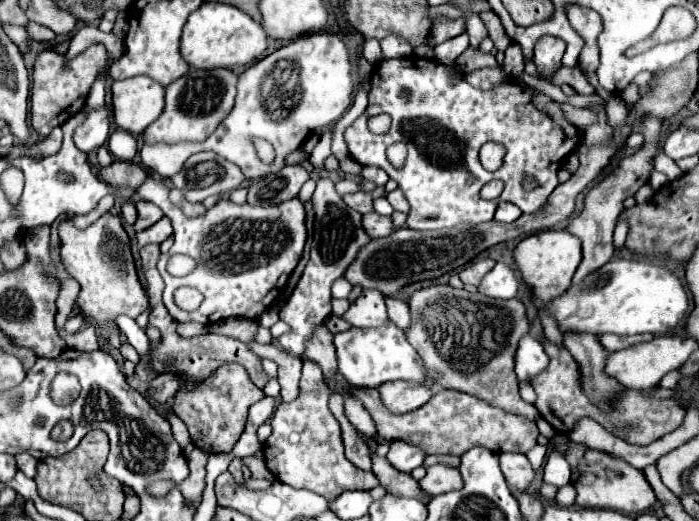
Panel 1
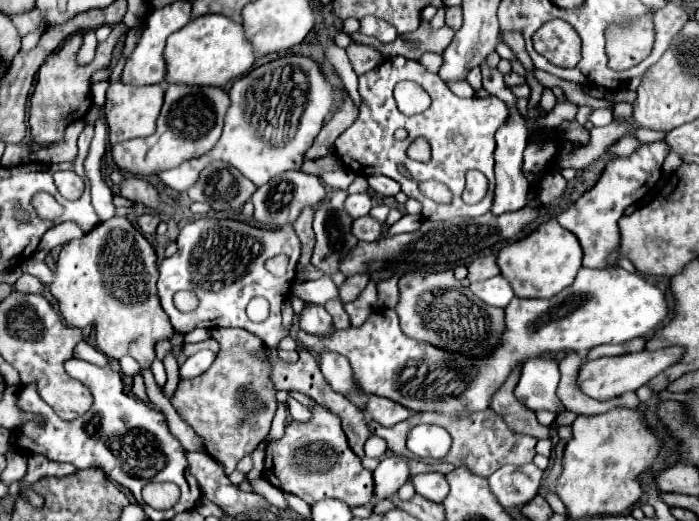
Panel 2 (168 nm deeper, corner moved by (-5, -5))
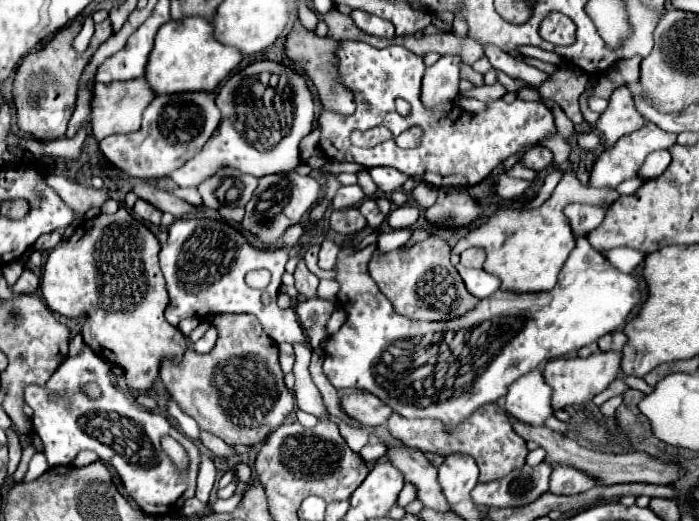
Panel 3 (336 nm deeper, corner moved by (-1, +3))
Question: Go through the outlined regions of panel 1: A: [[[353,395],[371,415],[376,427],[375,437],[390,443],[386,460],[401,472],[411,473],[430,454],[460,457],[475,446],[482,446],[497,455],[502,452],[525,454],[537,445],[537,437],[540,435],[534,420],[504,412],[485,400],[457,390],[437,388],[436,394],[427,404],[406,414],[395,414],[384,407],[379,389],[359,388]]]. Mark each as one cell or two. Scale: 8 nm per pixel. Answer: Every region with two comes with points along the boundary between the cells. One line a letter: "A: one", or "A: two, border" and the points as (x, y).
A: two, border (390, 443), (395, 439), (407, 440), (415, 443), (428, 454)

